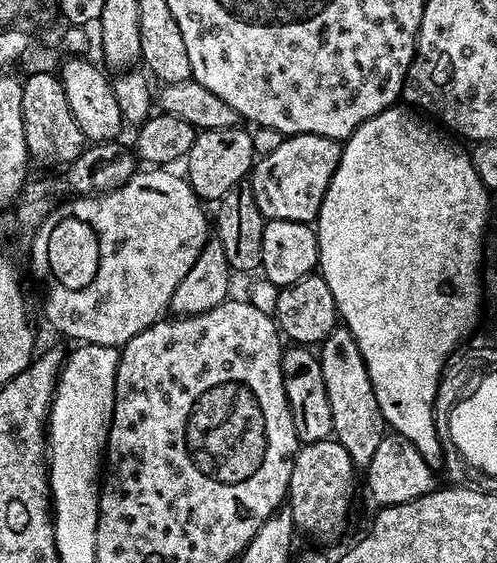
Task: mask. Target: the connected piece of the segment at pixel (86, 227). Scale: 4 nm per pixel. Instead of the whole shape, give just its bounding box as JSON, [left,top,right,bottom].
[30,167,212,347]

